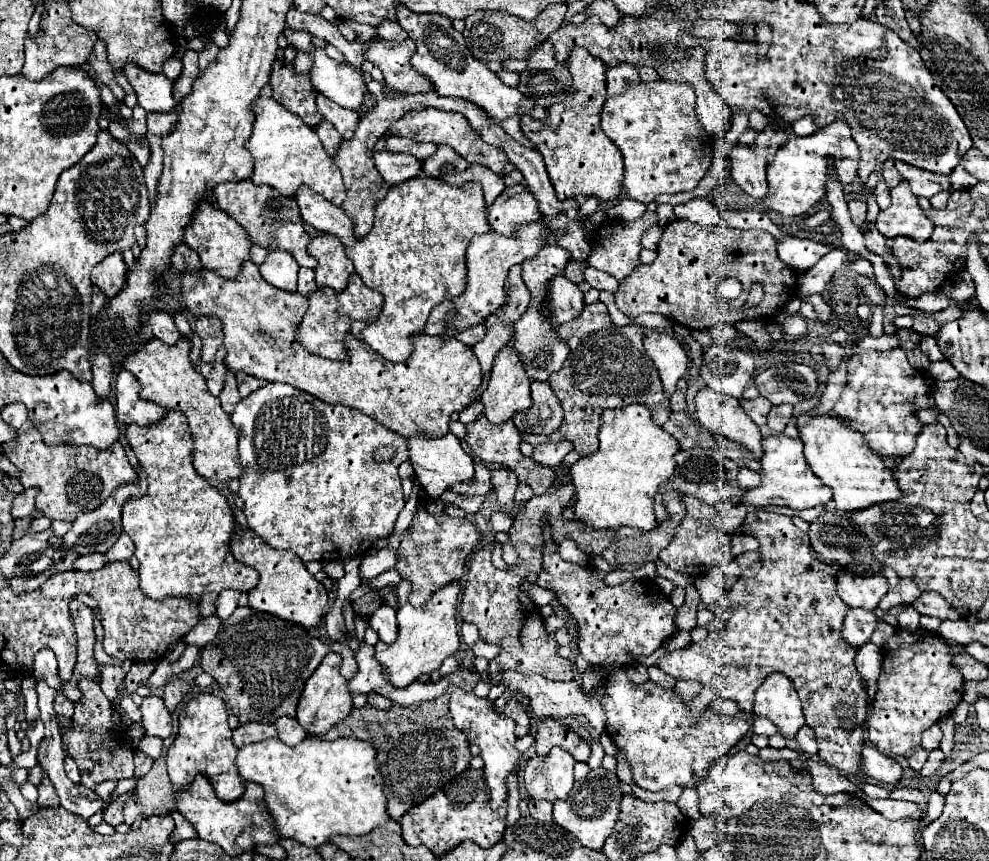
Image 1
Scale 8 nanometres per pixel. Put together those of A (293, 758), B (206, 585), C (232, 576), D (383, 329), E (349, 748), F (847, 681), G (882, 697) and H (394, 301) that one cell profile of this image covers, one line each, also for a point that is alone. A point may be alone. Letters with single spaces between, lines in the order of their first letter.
A E
B C
D H
F
G

